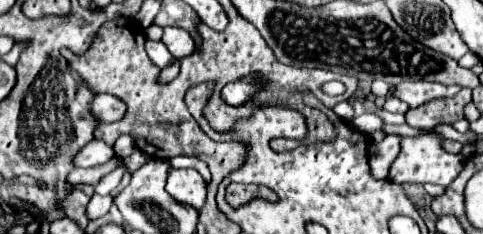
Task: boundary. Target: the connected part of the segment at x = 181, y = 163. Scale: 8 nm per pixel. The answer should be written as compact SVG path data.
M172 157L170 165L172 167L192 167L196 171L200 171L200 175L206 179L206 183L210 183L210 171L208 171L208 167L202 161L198 161L196 157Z

